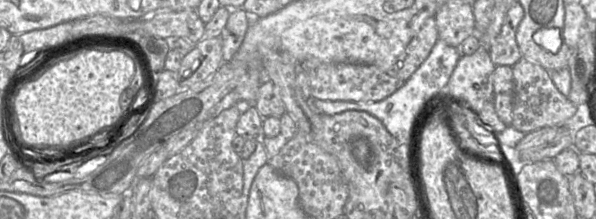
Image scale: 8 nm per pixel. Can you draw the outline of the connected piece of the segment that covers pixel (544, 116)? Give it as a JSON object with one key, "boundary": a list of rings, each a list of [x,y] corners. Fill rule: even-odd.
{"boundary":[[[522,58],[512,66],[514,90],[512,123],[515,129],[528,133],[545,127],[561,125],[576,113],[577,107],[555,87],[550,72]]]}

